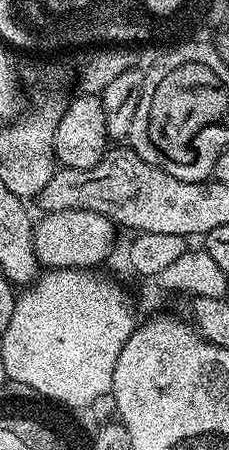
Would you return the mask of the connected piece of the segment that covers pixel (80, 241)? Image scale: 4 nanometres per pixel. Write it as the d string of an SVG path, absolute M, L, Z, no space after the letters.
M86 209L73 211L50 211L39 216L32 228L34 253L41 268L96 269L99 263L108 259L112 246L116 243L118 228L112 220L102 217L102 213L90 213Z

